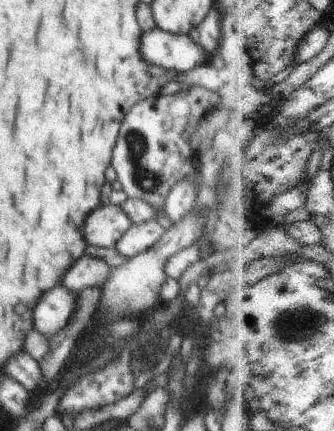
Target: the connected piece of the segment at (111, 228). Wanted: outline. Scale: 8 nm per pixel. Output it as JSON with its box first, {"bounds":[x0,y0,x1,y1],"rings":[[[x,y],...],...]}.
{"bounds":[84,203,134,248],"rings":[[[104,203],[84,221],[84,239],[88,246],[114,248],[118,239],[132,227],[134,221],[122,211],[121,206]]]}

